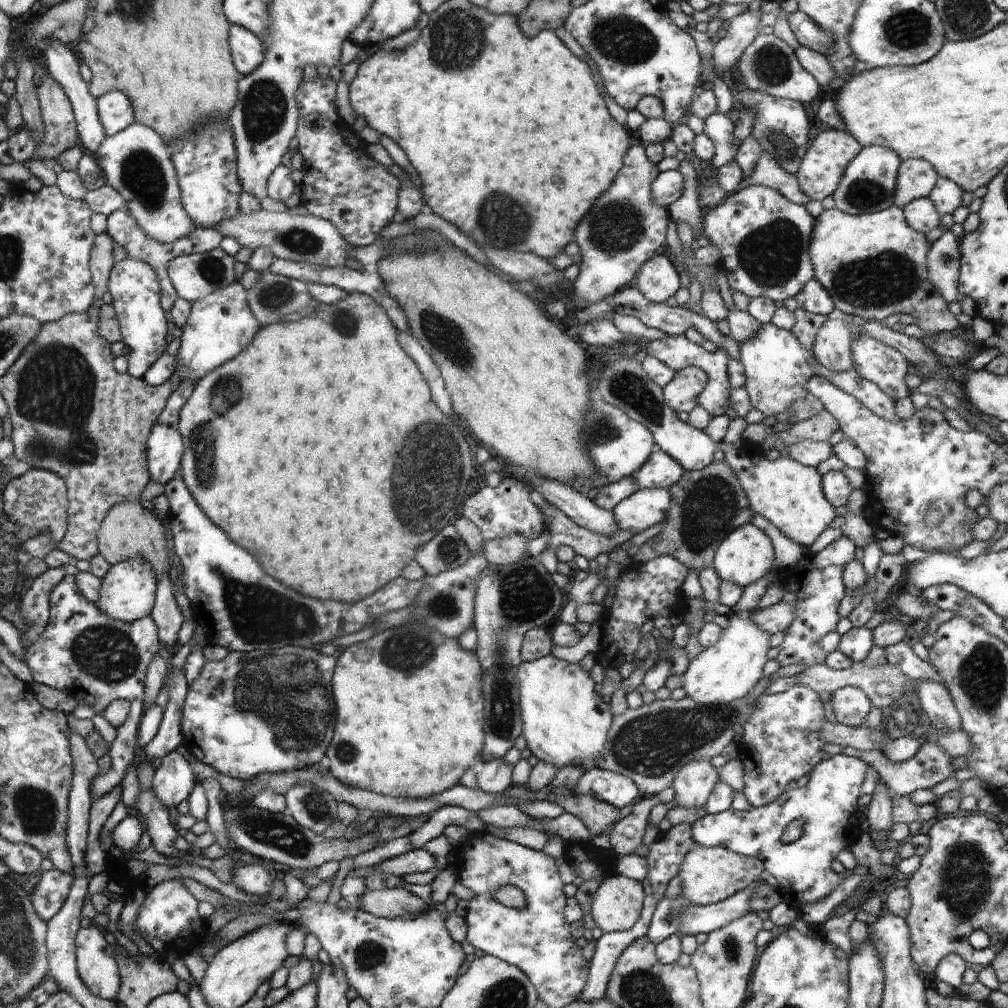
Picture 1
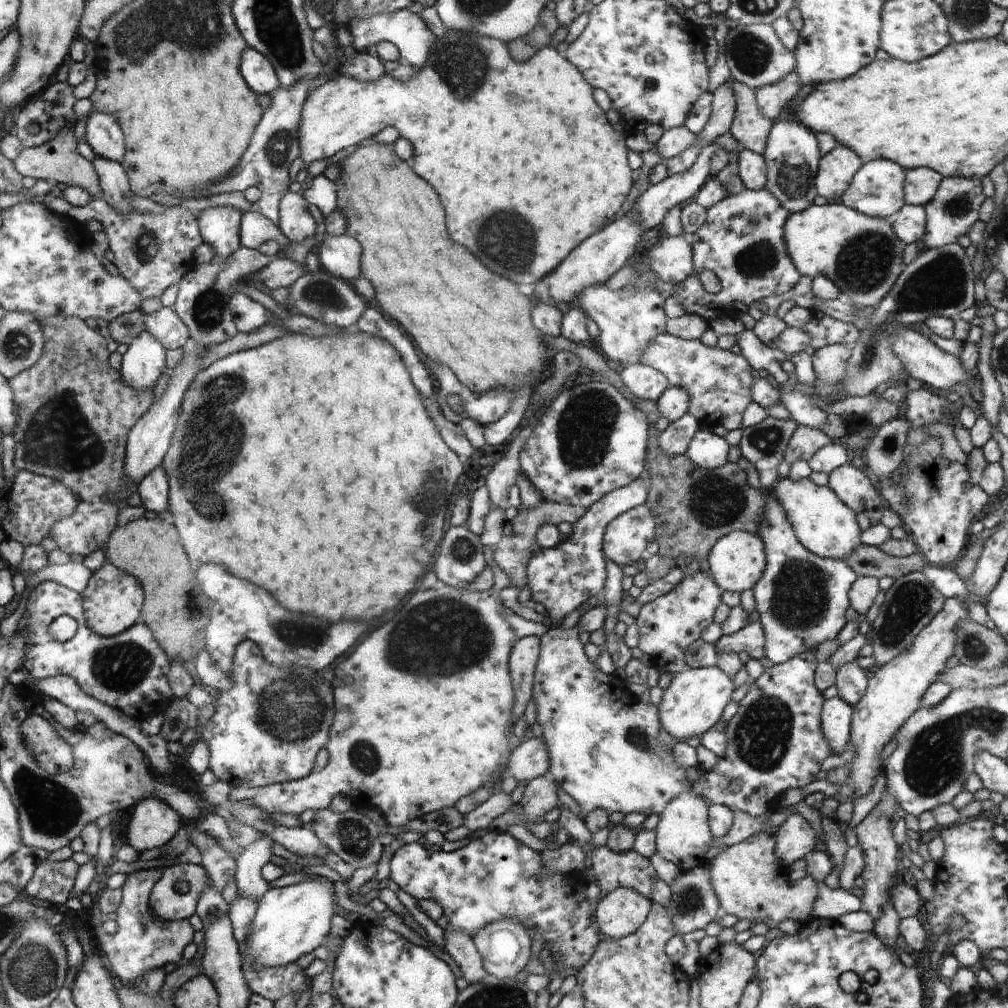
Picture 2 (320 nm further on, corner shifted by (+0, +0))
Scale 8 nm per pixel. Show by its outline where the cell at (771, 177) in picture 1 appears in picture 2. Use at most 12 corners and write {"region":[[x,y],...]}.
{"region":[[729,80],[736,101],[729,133],[762,155],[773,122],[753,88]]}

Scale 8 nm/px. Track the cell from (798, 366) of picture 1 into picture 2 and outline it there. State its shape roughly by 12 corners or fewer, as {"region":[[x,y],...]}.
{"region":[[794,389],[780,403],[798,425],[822,430],[827,413]]}

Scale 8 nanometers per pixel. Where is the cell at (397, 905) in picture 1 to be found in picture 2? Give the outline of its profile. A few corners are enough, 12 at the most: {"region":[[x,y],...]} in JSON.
{"region":[[444,926],[446,950],[464,980],[480,982],[484,968],[473,938]]}

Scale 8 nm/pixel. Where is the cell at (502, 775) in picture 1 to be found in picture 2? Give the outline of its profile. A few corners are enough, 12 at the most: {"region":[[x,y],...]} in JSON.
{"region":[[542,734],[516,745],[504,776],[518,783],[544,775],[550,755]]}

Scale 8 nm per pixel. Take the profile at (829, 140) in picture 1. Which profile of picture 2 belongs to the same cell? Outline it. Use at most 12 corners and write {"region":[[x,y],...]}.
{"region":[[836,145],[821,155],[817,194],[840,198],[862,165],[853,150]]}

